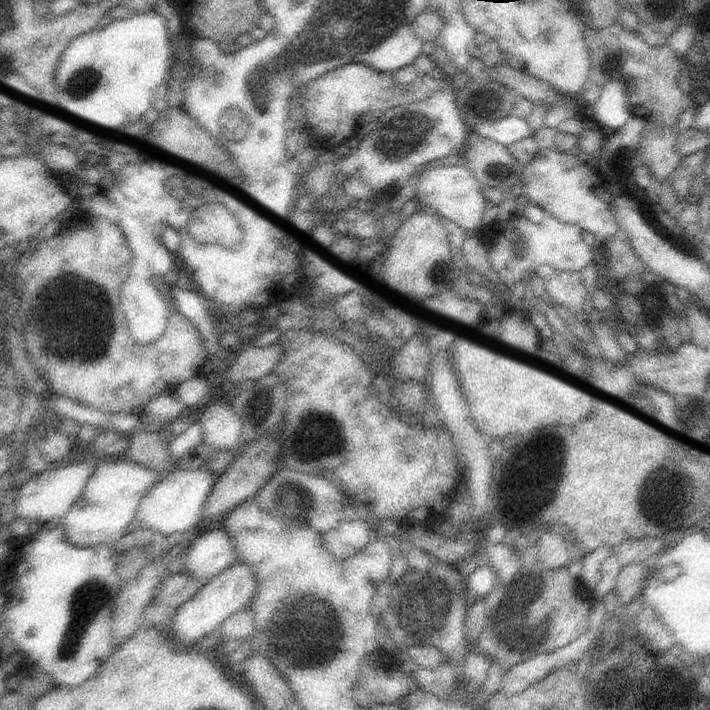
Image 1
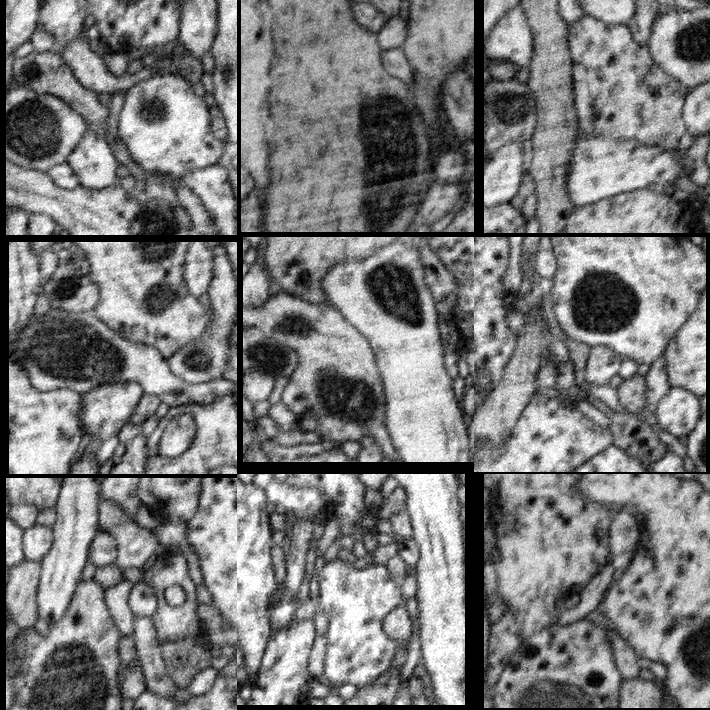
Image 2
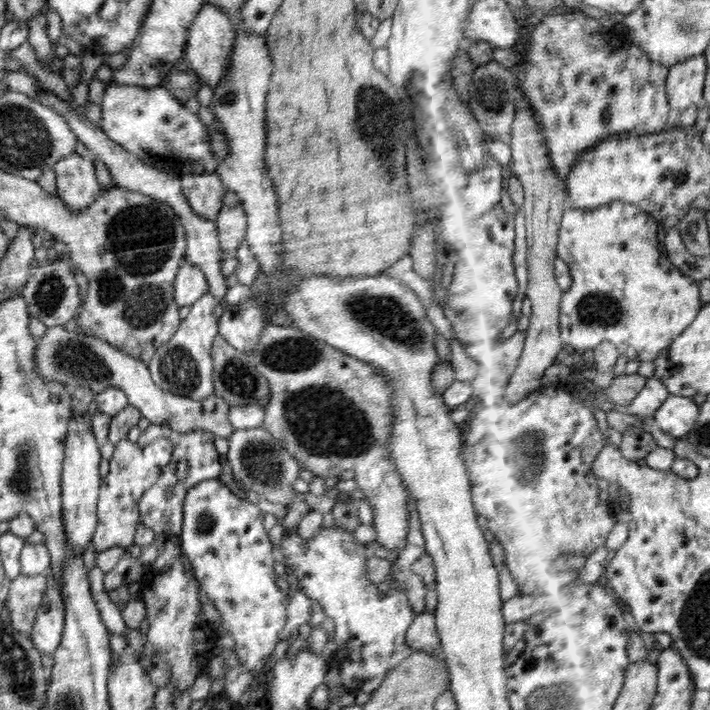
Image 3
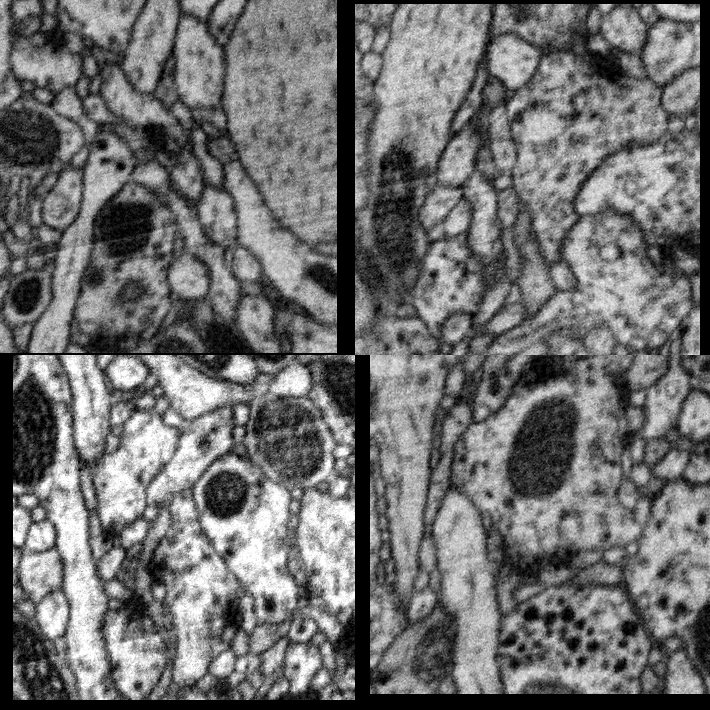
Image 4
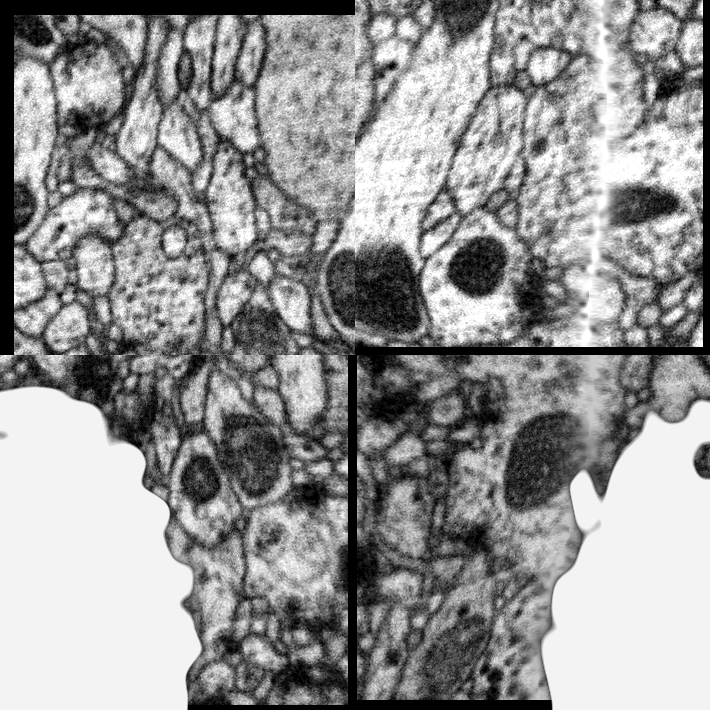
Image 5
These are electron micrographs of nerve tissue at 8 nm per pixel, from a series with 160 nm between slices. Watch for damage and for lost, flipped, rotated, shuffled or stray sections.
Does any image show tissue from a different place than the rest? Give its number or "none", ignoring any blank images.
1

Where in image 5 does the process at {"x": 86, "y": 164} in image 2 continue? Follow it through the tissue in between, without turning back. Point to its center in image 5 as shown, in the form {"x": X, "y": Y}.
{"x": 95, "y": 261}

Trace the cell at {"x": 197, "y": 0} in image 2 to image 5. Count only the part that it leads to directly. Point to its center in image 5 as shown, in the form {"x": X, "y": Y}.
{"x": 232, "y": 113}

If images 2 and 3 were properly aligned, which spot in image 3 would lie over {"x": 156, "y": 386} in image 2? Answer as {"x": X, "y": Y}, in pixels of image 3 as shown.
{"x": 142, "y": 394}

